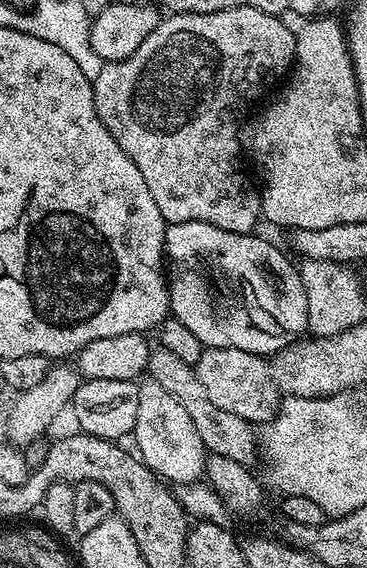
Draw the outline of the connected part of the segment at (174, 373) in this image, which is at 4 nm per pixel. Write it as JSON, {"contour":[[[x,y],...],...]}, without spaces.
{"contour":[[[159,345],[152,350],[147,371],[155,378],[157,385],[162,385],[185,408],[185,413],[189,413],[189,421],[193,421],[193,429],[197,429],[197,437],[201,437],[208,452],[229,457],[229,461],[244,465],[251,465],[257,459],[257,433],[255,435],[252,424],[237,417],[237,413],[225,413],[225,409],[217,409],[217,405],[209,401],[209,393],[205,393],[205,385],[201,385],[192,364],[173,357],[169,349]]]}

